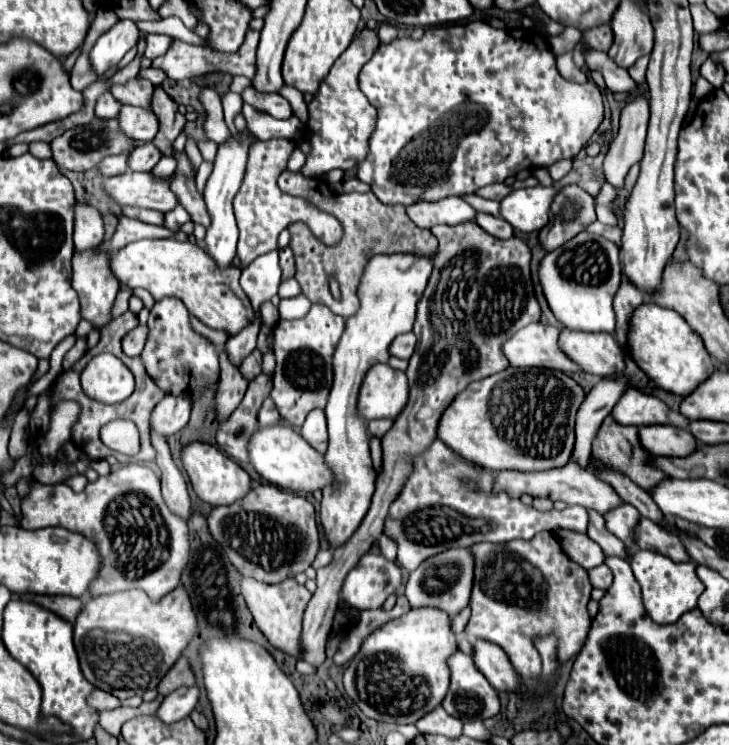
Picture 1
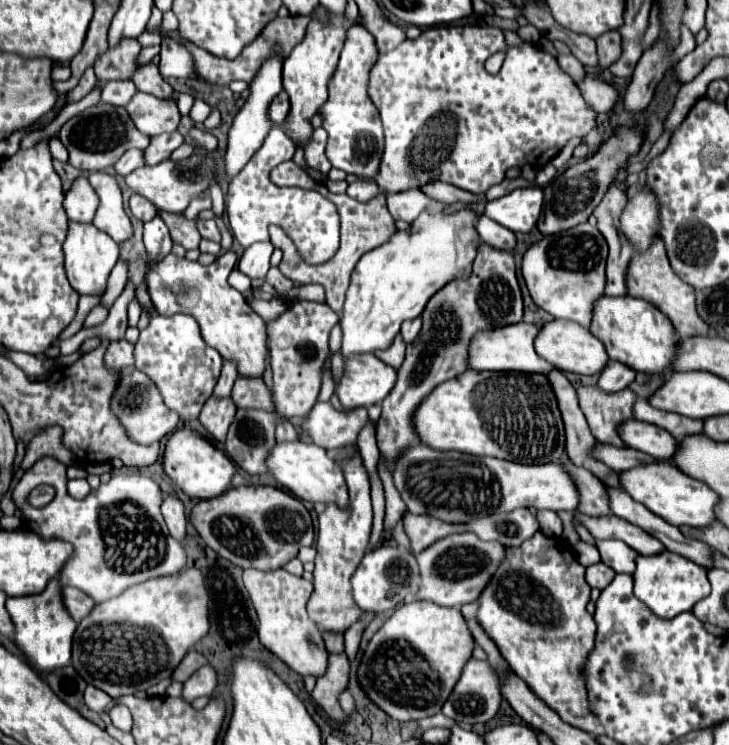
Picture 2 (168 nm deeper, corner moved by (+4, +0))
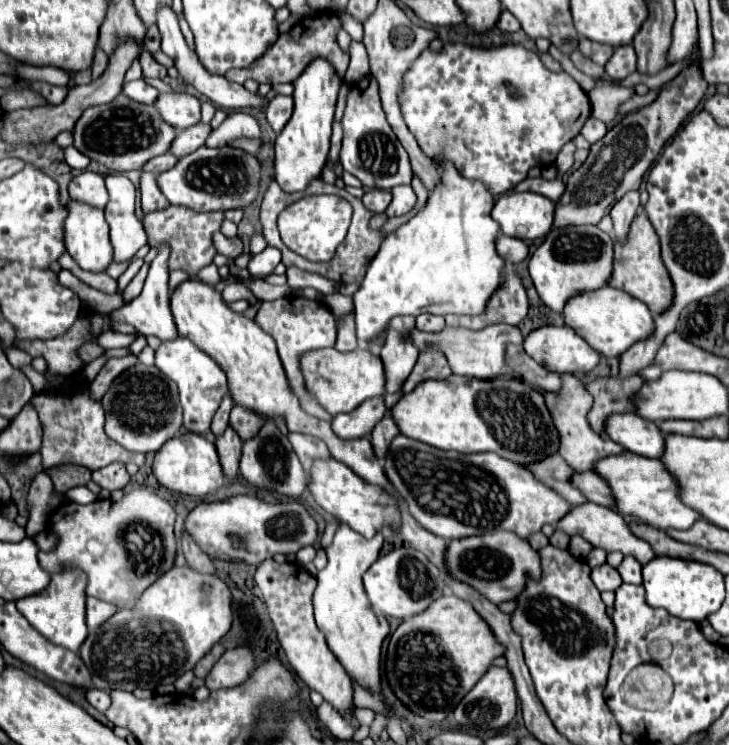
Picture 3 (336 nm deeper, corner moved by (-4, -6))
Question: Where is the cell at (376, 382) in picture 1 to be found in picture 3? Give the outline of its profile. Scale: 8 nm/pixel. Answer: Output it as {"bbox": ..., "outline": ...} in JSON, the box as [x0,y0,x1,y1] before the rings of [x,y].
{"bbox":[300,348,386,416],"outline":[[[320,348],[304,352],[300,356],[300,372],[304,376],[308,394],[332,416],[340,412],[352,412],[366,398],[384,394],[386,378],[384,378],[382,360],[370,350],[356,348],[352,352],[338,352],[336,348]]]}

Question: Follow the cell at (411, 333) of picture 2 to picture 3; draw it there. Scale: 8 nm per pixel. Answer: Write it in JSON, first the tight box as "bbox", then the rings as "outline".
{"bbox":[416,314,444,332],"outline":[[[422,314],[416,318],[416,328],[424,332],[438,332],[440,328],[444,328],[444,318],[434,316],[434,314]]]}

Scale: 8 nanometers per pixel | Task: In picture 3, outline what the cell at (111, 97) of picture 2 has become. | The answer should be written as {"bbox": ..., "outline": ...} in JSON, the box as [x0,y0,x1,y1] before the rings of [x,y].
{"bbox":[122,80,158,104],"outline":[[[144,80],[126,82],[122,92],[124,92],[126,96],[130,96],[132,100],[142,102],[142,104],[154,104],[156,98],[158,98],[158,90],[156,90],[154,86],[150,86],[150,84],[146,84]]]}

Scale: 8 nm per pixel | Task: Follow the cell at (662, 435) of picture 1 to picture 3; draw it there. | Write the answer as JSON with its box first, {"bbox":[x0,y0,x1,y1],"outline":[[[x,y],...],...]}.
{"bbox":[604,412,664,458],"outline":[[[632,412],[608,416],[604,434],[638,456],[658,458],[664,452],[664,434],[660,428],[652,420],[644,420]]]}

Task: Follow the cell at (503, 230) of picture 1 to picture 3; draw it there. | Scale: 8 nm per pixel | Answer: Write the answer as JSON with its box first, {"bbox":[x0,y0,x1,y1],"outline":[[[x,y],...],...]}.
{"bbox":[496,234,528,264],"outline":[[[504,234],[498,236],[496,248],[506,264],[520,264],[528,256],[528,246],[524,242],[520,242],[518,238],[508,238]]]}

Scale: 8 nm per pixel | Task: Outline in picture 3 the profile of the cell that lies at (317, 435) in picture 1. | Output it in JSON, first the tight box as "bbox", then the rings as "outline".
{"bbox":[332,396,386,440],"outline":[[[374,396],[370,400],[364,400],[364,404],[360,404],[360,408],[352,410],[350,414],[334,416],[332,430],[346,440],[362,438],[372,432],[372,428],[376,426],[376,422],[382,420],[384,414],[386,414],[384,396]]]}

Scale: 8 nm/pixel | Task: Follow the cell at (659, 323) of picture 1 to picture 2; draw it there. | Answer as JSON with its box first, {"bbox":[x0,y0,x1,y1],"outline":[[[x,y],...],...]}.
{"bbox":[590,296,680,378],"outline":[[[632,296],[600,298],[600,302],[596,302],[596,314],[592,318],[590,332],[604,342],[610,360],[618,360],[644,374],[660,374],[664,378],[672,374],[680,338],[674,324],[660,310],[656,310],[656,306]]]}

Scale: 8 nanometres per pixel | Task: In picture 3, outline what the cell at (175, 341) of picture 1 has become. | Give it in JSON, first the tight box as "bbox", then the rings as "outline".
{"bbox":[156,338,228,434],"outline":[[[176,338],[170,342],[162,342],[156,350],[156,366],[176,382],[180,390],[180,404],[184,408],[184,426],[190,432],[196,434],[208,434],[210,422],[222,402],[222,398],[228,394],[228,384],[224,370],[204,352],[200,352],[192,342],[186,338]]]}

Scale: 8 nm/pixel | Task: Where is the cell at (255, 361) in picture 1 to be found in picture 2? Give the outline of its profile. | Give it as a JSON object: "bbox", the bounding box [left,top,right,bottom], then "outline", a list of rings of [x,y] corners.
{"bbox":[232,376,272,412],"outline":[[[238,376],[232,390],[232,400],[236,402],[238,408],[260,408],[272,412],[272,398],[262,376],[258,378]]]}

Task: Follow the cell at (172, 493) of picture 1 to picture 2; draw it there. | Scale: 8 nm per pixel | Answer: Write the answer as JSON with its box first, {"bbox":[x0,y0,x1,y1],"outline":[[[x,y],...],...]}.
{"bbox":[162,492,186,540],"outline":[[[172,492],[164,494],[164,502],[162,502],[162,516],[168,524],[170,534],[176,540],[182,540],[186,536],[186,512],[184,512],[184,504],[178,496],[174,496]]]}

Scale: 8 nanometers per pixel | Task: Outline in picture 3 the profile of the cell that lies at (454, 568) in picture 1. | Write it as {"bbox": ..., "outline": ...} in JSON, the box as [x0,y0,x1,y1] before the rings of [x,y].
{"bbox":[446,530,542,604],"outline":[[[502,530],[452,540],[446,548],[446,568],[454,580],[474,586],[494,604],[516,600],[524,592],[528,580],[540,580],[542,576],[540,554],[532,550],[526,540],[520,540],[516,534]]]}

